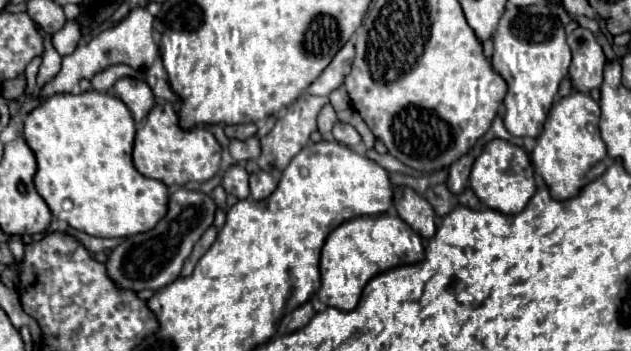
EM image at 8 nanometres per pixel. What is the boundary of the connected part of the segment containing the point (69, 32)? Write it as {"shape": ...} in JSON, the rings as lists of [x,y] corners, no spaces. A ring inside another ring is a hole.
{"shape":[[[67,20],[67,24],[51,34],[51,44],[59,52],[59,56],[67,56],[77,48],[77,42],[81,38],[81,24],[77,20]]]}

